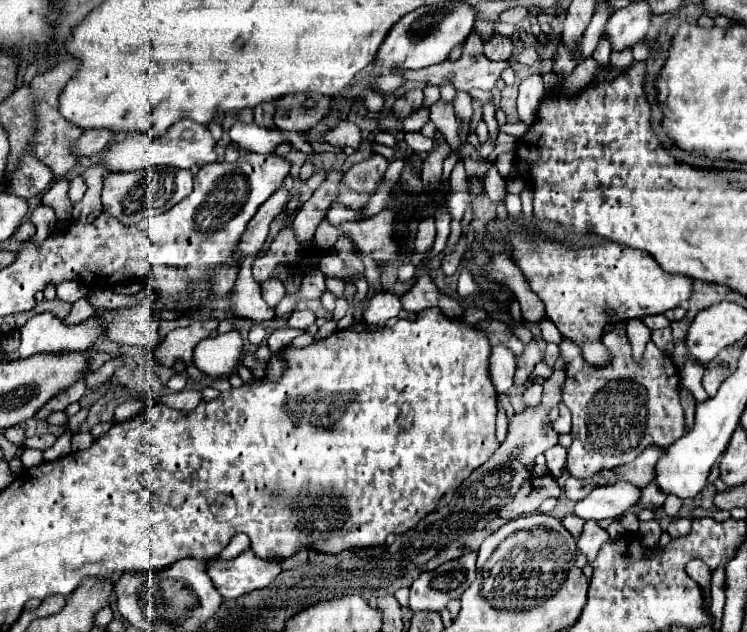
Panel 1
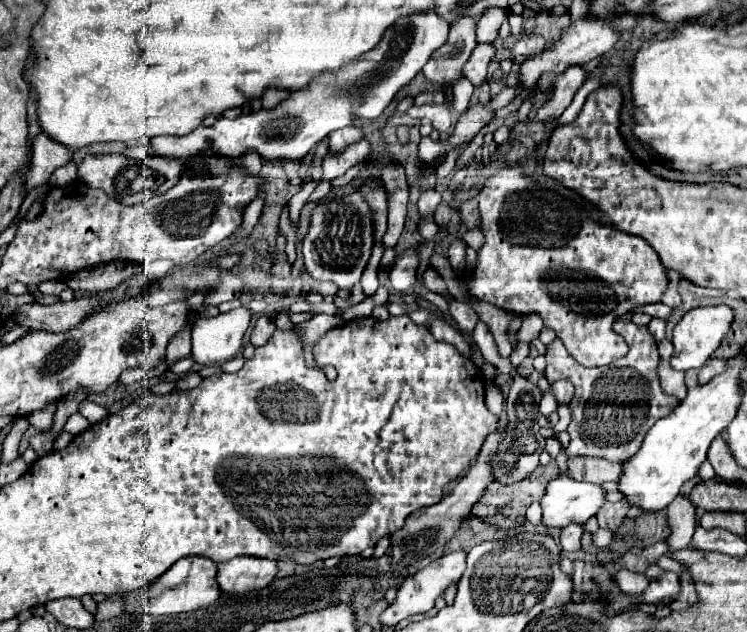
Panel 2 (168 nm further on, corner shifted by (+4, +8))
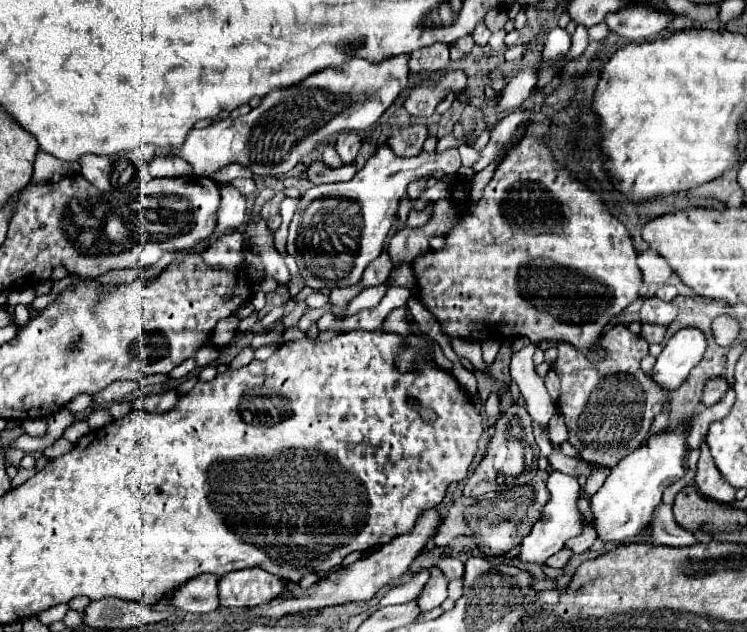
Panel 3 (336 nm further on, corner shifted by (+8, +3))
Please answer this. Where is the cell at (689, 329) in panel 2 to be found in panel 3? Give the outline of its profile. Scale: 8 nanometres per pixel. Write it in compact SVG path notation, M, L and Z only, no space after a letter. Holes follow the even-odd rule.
M684 327L664 345L664 351L656 359L652 379L664 389L678 389L690 375L690 371L702 361L708 349L706 335L696 327Z

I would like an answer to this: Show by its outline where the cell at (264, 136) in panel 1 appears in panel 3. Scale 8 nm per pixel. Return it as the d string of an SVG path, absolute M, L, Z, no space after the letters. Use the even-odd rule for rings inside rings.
M410 53L396 55L396 57L384 59L380 63L370 63L366 59L354 57L338 67L322 69L322 71L306 77L302 83L288 87L286 91L272 91L248 115L242 115L236 119L230 119L230 117L218 119L210 127L190 131L184 145L178 149L170 149L170 153L186 159L194 167L194 173L202 175L202 177L206 177L234 161L248 167L254 175L260 175L260 177L290 173L300 163L302 157L312 153L316 149L316 145L320 145L330 135L342 133L342 131L364 131L364 129L372 127L380 119L380 115L394 103L394 99L400 95L400 91L408 85L408 73L410 73L408 63L410 63Z

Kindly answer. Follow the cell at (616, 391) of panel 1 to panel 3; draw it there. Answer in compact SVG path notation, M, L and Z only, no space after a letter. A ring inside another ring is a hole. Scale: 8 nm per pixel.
M614 325L602 335L598 345L608 355L602 363L592 365L568 343L558 343L554 371L562 383L558 405L566 417L568 441L588 463L612 469L646 439L654 417L662 411L664 395L640 369L640 361L648 355L648 343L640 335L630 333L624 325Z

